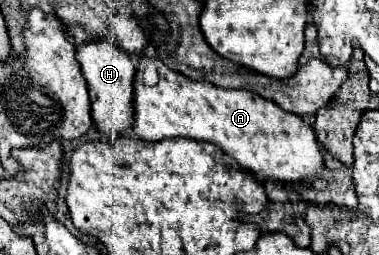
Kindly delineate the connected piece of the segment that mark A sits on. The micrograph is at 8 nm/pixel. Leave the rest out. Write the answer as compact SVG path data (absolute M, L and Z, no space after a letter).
M143 55L139 57L137 75L135 75L135 125L133 133L143 141L163 141L175 137L187 137L195 141L205 141L217 145L225 155L233 157L243 169L259 175L261 179L277 179L277 181L313 181L321 177L325 171L325 157L321 143L313 131L313 125L305 123L299 115L289 111L281 111L275 103L253 95L251 91L233 91L233 89L219 89L209 81L193 81L177 71L171 71L165 63L157 57Z

